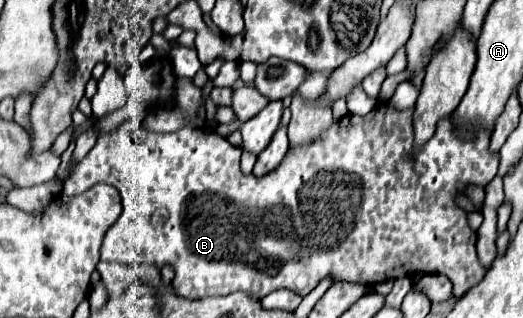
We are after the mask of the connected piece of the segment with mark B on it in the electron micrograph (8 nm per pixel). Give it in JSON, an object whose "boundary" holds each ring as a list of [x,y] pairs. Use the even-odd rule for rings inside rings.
{"boundary":[[[168,57],[152,59],[148,65],[144,65],[142,75],[136,79],[136,83],[132,81],[132,73],[126,73],[124,79],[126,79],[126,85],[128,85],[130,93],[148,95],[150,99],[158,99],[158,103],[162,99],[164,107],[180,109],[182,113],[186,113],[188,123],[186,123],[186,127],[182,127],[182,129],[178,129],[174,133],[152,133],[152,131],[144,131],[144,129],[128,129],[130,125],[126,123],[124,127],[118,127],[112,133],[100,135],[96,145],[88,151],[88,155],[82,161],[78,161],[78,169],[74,169],[74,173],[70,173],[70,181],[66,181],[66,185],[63,187],[63,193],[68,197],[80,195],[80,193],[88,191],[90,187],[94,187],[96,183],[110,183],[110,185],[114,185],[120,191],[122,213],[120,213],[118,221],[114,225],[110,225],[110,229],[106,231],[106,235],[102,239],[102,247],[100,247],[102,261],[116,261],[116,263],[128,263],[128,265],[154,265],[156,269],[162,269],[162,267],[168,265],[168,267],[174,269],[174,279],[172,279],[174,291],[178,295],[186,297],[186,299],[204,299],[204,297],[210,297],[210,295],[230,295],[234,291],[244,291],[244,293],[248,293],[254,299],[262,299],[262,297],[266,297],[268,293],[272,293],[276,289],[292,289],[294,293],[308,295],[320,283],[320,279],[324,279],[330,273],[338,275],[340,281],[354,281],[354,283],[362,283],[362,285],[376,285],[376,283],[384,283],[388,279],[408,277],[414,271],[448,275],[448,279],[454,283],[454,295],[460,297],[470,287],[480,283],[482,277],[486,275],[486,269],[480,265],[480,261],[476,257],[476,233],[468,227],[464,209],[458,209],[458,205],[454,203],[454,195],[466,183],[480,183],[484,187],[496,175],[496,171],[498,171],[498,155],[492,155],[488,151],[490,133],[480,133],[474,141],[464,141],[464,139],[460,139],[452,131],[452,121],[450,119],[442,119],[438,123],[438,129],[436,129],[434,137],[424,147],[414,147],[412,145],[412,139],[414,139],[414,133],[412,133],[412,109],[396,111],[394,107],[384,103],[384,105],[380,105],[380,117],[378,117],[378,107],[372,109],[364,117],[344,115],[342,119],[334,121],[334,125],[322,135],[322,139],[318,139],[316,143],[304,145],[304,147],[290,147],[290,151],[286,153],[286,157],[284,157],[284,161],[280,163],[278,169],[274,169],[268,175],[254,177],[254,175],[242,175],[242,171],[240,171],[240,155],[242,155],[240,147],[228,143],[228,139],[224,139],[222,135],[218,135],[214,131],[206,131],[204,127],[196,127],[192,123],[196,119],[196,115],[198,115],[198,107],[202,105],[202,89],[196,87],[192,79],[176,77]],[[160,205],[166,205],[168,219],[166,219],[164,227],[154,227],[152,221],[150,221],[150,215]],[[232,251],[244,251],[244,261],[232,259],[234,257]]]}

